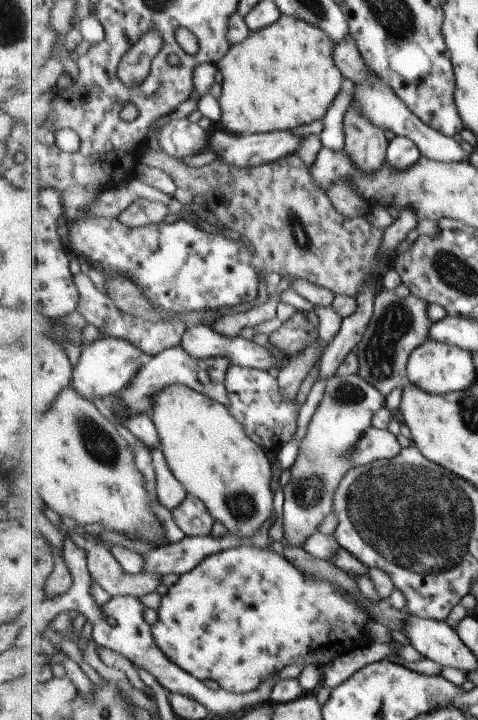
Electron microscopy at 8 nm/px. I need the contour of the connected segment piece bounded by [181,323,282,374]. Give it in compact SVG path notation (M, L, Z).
M206 323L189 327L181 346L188 354L199 359L226 357L231 365L250 367L271 374L282 366L282 360L269 346L259 346L241 336L221 336Z

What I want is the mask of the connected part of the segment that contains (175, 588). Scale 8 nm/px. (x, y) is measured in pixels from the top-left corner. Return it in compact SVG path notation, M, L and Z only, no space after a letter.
M245 543L236 548L213 554L201 562L191 572L180 576L179 580L168 589L168 592L162 596L160 608L157 610L158 619L152 626L152 636L157 647L181 669L189 672L194 678L201 681L217 680L220 687L228 692L247 693L257 689L264 679L272 675L281 673L283 669L292 665L303 665L317 663L325 666L334 662L340 655L355 647L364 647L368 640L368 622L373 621L371 613L364 608L351 593L345 593L344 589L336 588L331 581L323 581L316 577L309 577L291 564L287 558L277 552L271 552L270 549L255 548L249 543Z

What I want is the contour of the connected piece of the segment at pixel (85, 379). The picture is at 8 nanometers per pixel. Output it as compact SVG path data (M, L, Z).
M102 336L101 339L93 341L81 349L82 353L72 373L70 386L89 401L123 393L140 371L142 360L148 357L132 343L114 337Z

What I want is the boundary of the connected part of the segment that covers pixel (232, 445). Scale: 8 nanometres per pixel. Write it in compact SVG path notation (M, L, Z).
M175 384L170 388L164 390L163 393L160 393L156 397L156 404L151 410L151 416L153 423L156 425L160 440L161 448L163 448L167 463L169 464L170 470L173 472L173 475L179 480L183 486L185 486L186 492L188 495L195 496L199 498L207 506L209 513L212 514L213 519L217 523L221 523L224 527L227 528L228 533L238 537L239 539L245 539L245 542L254 536L265 526L265 522L273 516L273 511L275 506L273 506L273 500L275 500L275 492L273 492L273 463L267 458L265 450L260 445L257 445L251 437L248 436L247 432L244 430L244 426L232 416L232 413L228 410L227 405L216 402L183 384Z

